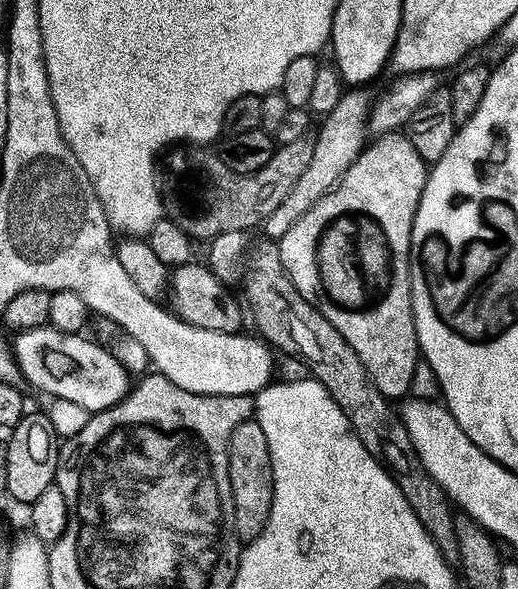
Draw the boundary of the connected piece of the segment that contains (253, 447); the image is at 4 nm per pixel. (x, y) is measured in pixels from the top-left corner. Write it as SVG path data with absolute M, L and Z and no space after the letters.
M256 421L243 422L232 430L228 441L228 471L234 500L234 528L241 543L247 544L262 532L262 528L266 528L274 496L270 444L266 440L266 432L262 432Z

